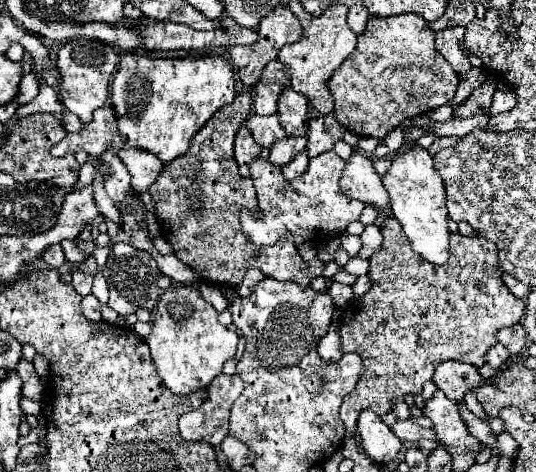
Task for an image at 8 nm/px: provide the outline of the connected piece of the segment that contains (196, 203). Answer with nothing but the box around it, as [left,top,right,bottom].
[148,92,326,288]

